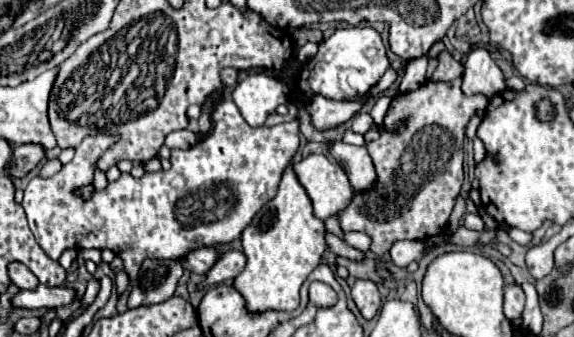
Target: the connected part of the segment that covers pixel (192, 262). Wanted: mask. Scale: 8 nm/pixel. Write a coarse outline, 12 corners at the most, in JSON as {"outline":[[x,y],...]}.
{"outline":[[211,247],[195,249],[183,259],[191,273],[205,275],[219,259]]}

